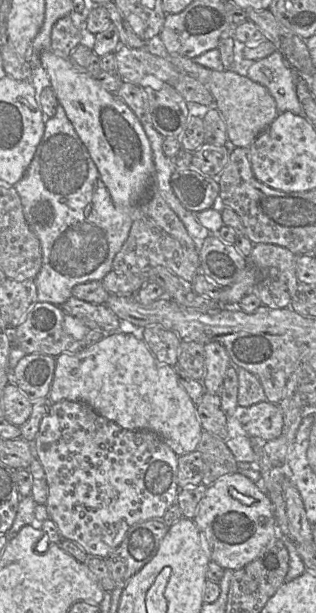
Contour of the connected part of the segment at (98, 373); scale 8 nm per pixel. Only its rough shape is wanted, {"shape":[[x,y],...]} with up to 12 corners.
{"shape":[[143,339],[56,356],[47,397],[83,403],[177,456],[196,403]]}

